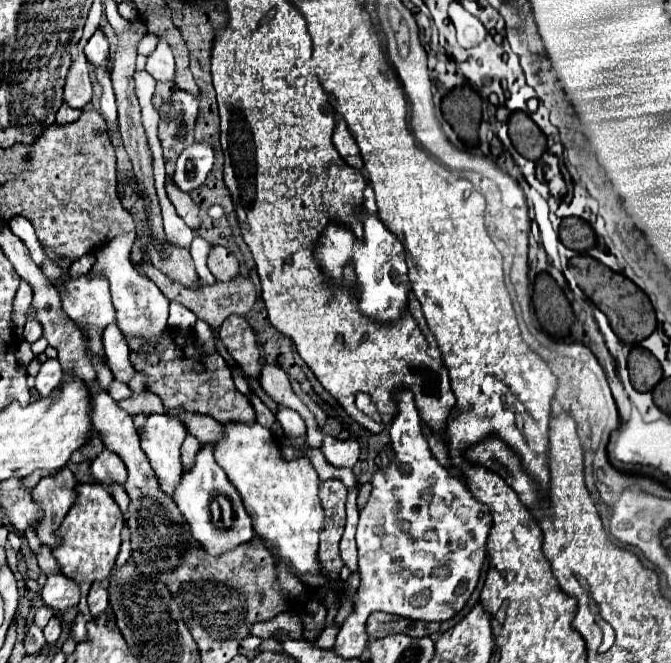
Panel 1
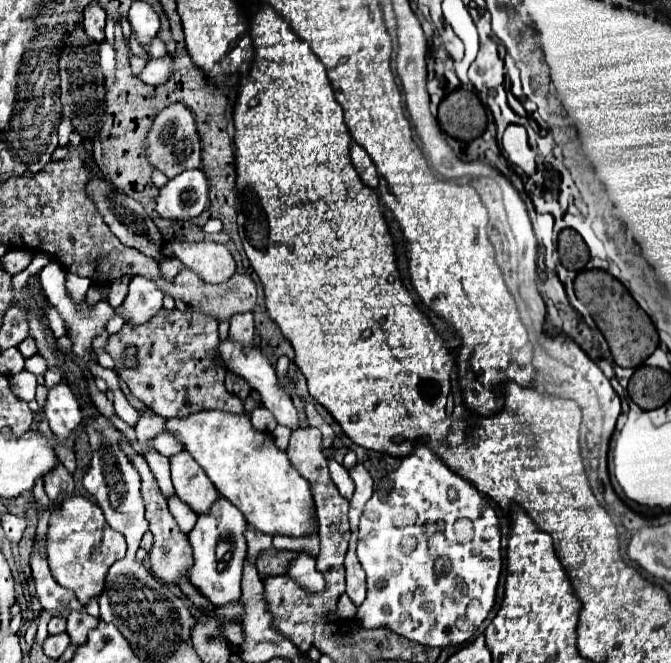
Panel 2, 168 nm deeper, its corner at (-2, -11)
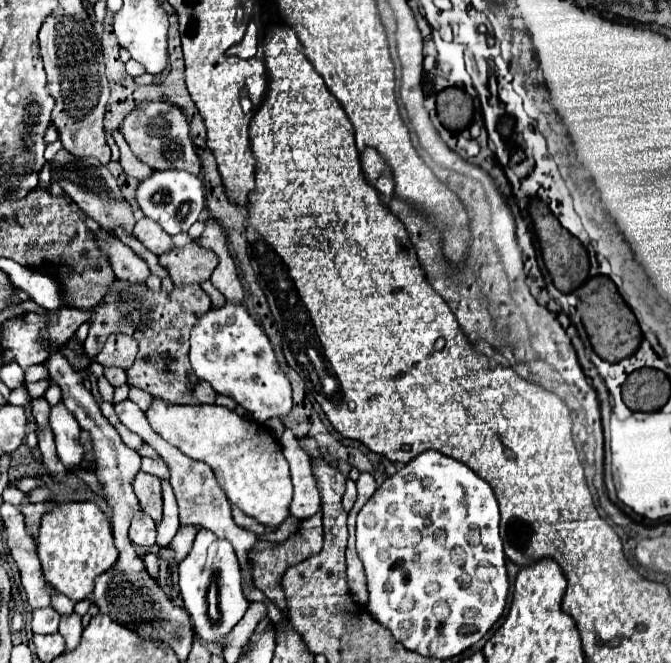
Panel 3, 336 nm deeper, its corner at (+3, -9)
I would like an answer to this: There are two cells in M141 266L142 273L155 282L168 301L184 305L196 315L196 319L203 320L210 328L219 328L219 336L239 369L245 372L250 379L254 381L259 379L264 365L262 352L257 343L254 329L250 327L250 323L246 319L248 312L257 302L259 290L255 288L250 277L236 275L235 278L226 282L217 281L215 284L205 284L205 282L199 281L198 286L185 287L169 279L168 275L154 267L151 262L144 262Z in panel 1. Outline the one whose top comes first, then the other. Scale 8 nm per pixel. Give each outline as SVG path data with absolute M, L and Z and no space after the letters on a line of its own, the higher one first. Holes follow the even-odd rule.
M144 262L141 266L142 273L155 282L162 294L168 298L168 301L175 301L184 305L196 315L196 319L203 320L212 329L221 327L223 320L226 320L231 314L246 317L259 297L258 288L255 288L250 277L247 278L243 275L236 275L235 278L226 282L217 281L215 284L205 284L205 282L199 281L198 286L185 287L169 279L168 275L154 267L151 262Z
M231 314L219 327L219 336L239 369L252 380L260 377L264 362L254 329L245 316Z

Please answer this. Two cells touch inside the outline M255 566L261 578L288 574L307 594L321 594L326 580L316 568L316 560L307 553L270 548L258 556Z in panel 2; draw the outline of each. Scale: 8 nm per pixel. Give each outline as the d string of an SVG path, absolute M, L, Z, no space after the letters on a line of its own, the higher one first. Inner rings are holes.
M273 546L258 556L255 566L261 578L287 574L290 560L295 559L295 556L298 555L299 552L277 550Z
M299 552L295 559L290 560L287 574L307 594L321 594L326 590L326 580L316 568L315 558L307 553Z

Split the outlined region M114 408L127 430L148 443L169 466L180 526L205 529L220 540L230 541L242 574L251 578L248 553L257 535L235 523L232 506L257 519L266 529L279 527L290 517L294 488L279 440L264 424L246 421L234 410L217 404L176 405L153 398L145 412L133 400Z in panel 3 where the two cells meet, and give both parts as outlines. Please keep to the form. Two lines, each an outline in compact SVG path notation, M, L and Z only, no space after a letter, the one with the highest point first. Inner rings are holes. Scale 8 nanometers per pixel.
M153 398L144 413L151 429L167 443L177 447L190 459L196 459L213 468L217 482L224 489L232 506L239 507L249 517L257 519L266 529L279 527L290 517L291 500L294 495L290 466L283 456L279 440L264 424L257 424L254 420L246 421L234 410L217 404L176 405L161 398Z
M125 400L118 405L114 405L114 408L121 423L125 425L127 430L137 434L141 440L148 443L169 466L170 485L178 506L180 526L192 527L197 530L205 529L220 537L220 540L226 539L226 541L230 541L238 557L242 574L251 578L251 564L249 563L248 553L257 542L257 535L235 523L232 517L232 504L224 489L219 486L213 468L201 461L196 461L196 459L190 459L177 447L170 445L161 436L157 435L151 429L144 411L133 400Z

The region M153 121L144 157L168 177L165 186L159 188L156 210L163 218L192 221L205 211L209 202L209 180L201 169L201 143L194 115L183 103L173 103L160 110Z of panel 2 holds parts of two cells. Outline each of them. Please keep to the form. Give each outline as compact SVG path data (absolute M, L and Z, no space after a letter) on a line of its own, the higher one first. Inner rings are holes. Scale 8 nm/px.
M173 103L159 111L153 120L152 128L147 134L145 158L153 168L162 171L169 179L184 171L201 168L201 143L196 127L196 121L190 109L183 103Z
M194 168L169 179L159 188L156 210L163 218L193 220L209 202L209 180L205 171Z

